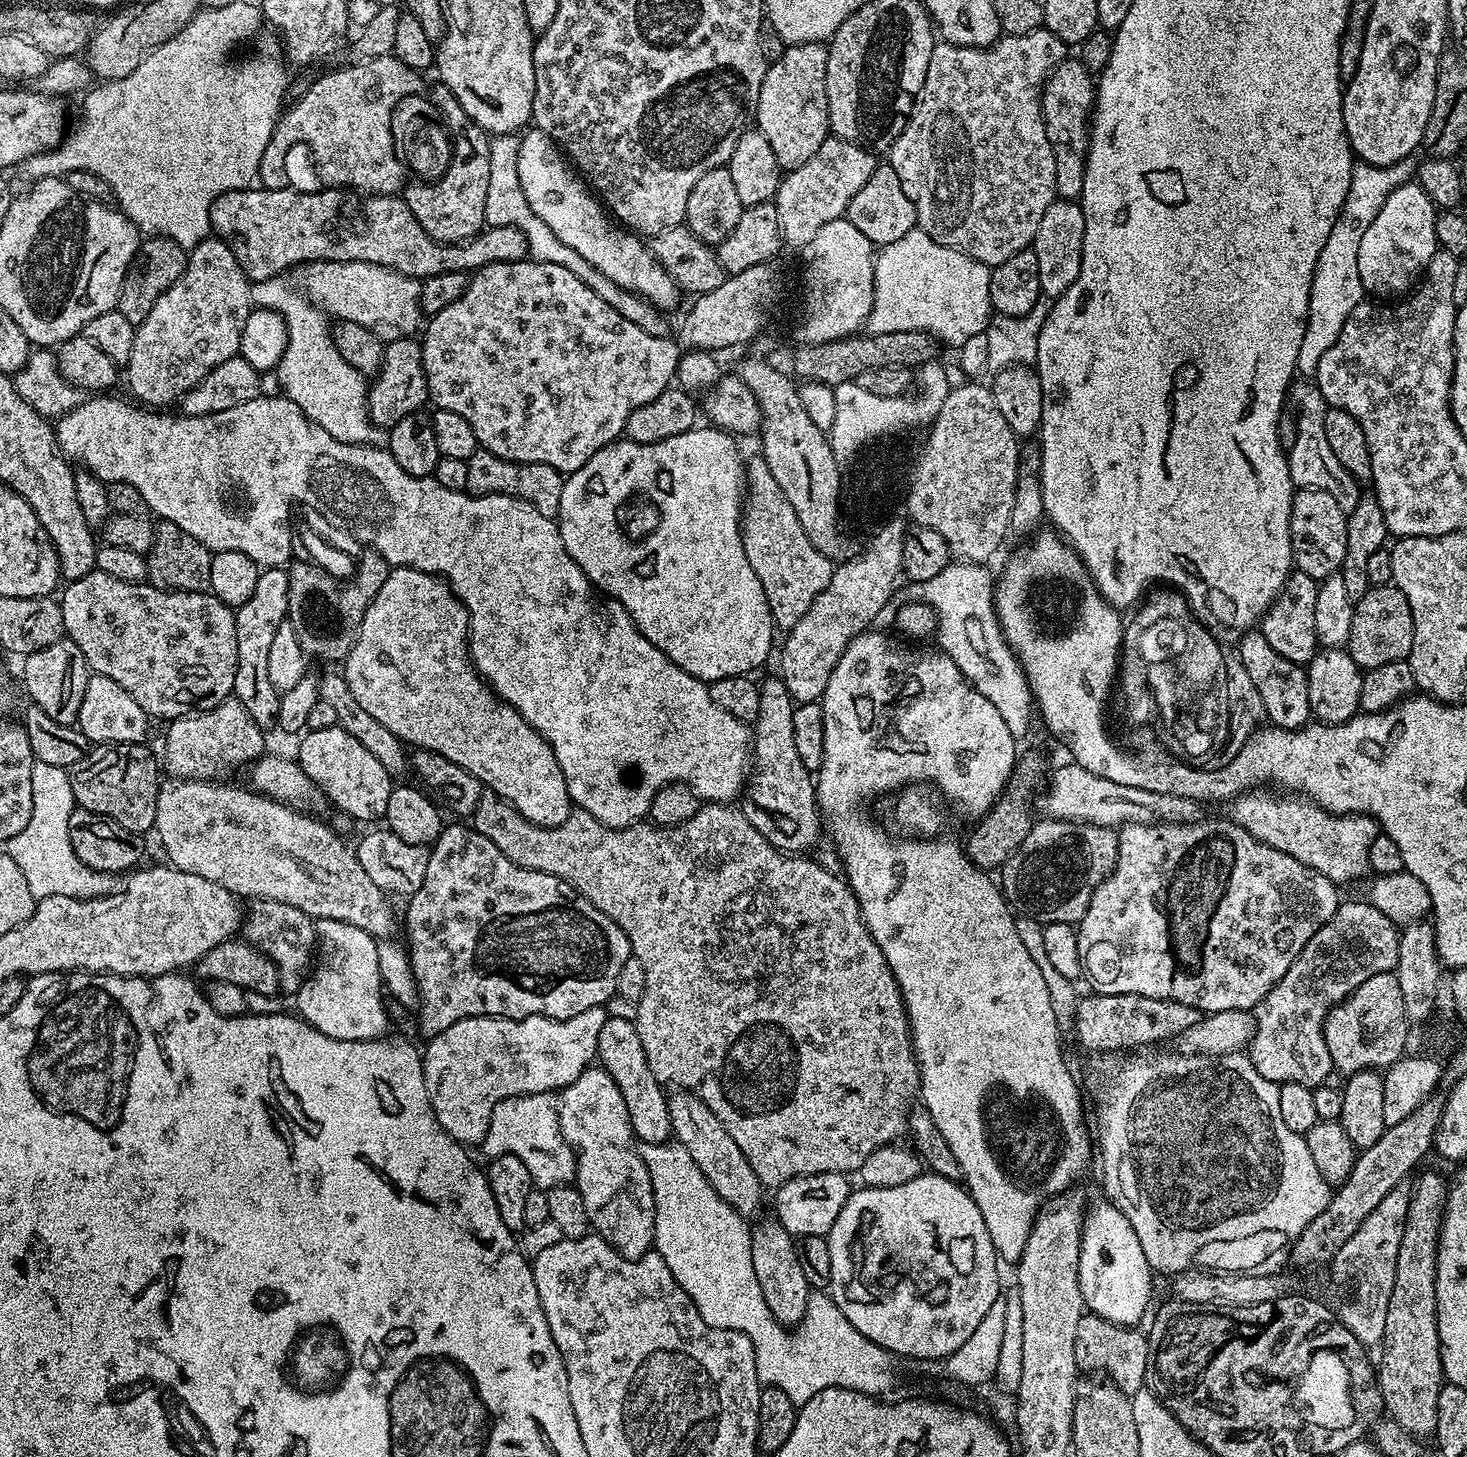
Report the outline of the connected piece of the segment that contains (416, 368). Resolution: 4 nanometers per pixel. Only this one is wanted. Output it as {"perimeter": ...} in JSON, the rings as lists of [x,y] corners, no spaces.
{"perimeter":[[[403,336],[387,341],[382,354],[382,366],[371,381],[368,390],[368,414],[380,428],[394,427],[406,414],[421,411],[429,403],[428,379],[422,366],[422,350],[419,339]]]}

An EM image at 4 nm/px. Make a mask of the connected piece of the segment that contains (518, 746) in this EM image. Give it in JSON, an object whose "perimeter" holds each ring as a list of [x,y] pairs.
{"perimeter":[[[392,568],[389,571],[381,589],[375,594],[365,611],[365,616],[361,620],[359,631],[356,633],[347,658],[342,661],[342,675],[350,686],[350,694],[354,694],[354,699],[361,704],[362,710],[366,710],[366,714],[370,714],[370,718],[382,722],[382,726],[386,726],[386,730],[390,730],[390,734],[394,734],[405,745],[413,744],[411,746],[413,749],[425,748],[434,754],[442,754],[442,758],[450,758],[450,762],[462,766],[462,770],[470,770],[470,774],[474,774],[474,778],[478,778],[487,791],[495,792],[501,800],[505,800],[507,804],[518,809],[522,818],[529,820],[531,824],[536,824],[540,828],[553,828],[564,822],[574,811],[572,799],[566,790],[566,778],[562,778],[562,766],[558,766],[558,758],[554,758],[552,747],[536,730],[531,728],[526,722],[526,718],[522,718],[522,714],[518,714],[492,692],[481,679],[476,668],[473,667],[468,654],[468,611],[465,610],[461,600],[457,600],[453,596],[452,589],[444,583],[440,576],[432,576],[429,572],[413,568]]]}

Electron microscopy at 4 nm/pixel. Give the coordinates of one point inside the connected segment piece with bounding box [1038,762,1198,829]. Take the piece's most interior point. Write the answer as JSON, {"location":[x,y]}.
{"location":[1075,794]}

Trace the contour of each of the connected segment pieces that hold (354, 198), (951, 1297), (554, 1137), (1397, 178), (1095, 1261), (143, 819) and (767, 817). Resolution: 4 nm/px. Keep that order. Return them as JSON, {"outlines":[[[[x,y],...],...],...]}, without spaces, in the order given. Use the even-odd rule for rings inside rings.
{"outlines":[[[[291,187],[265,188],[243,192],[227,192],[217,198],[210,206],[212,232],[230,246],[236,254],[236,261],[242,266],[249,281],[259,282],[287,273],[287,268],[295,269],[310,260],[353,260],[354,262],[374,262],[386,266],[404,276],[411,276],[419,281],[427,276],[443,272],[466,272],[494,262],[518,262],[528,256],[524,234],[514,228],[491,228],[485,238],[473,238],[463,244],[440,244],[422,230],[418,218],[410,206],[399,195],[363,196],[351,190],[325,187],[324,192],[291,192]]],[[[921,1174],[902,1186],[886,1186],[885,1188],[857,1187],[849,1195],[848,1201],[842,1206],[838,1218],[834,1218],[834,1226],[828,1231],[826,1237],[830,1252],[830,1295],[832,1301],[846,1314],[846,1322],[858,1330],[870,1342],[882,1346],[887,1352],[893,1352],[897,1358],[909,1356],[913,1362],[922,1360],[941,1360],[943,1356],[954,1354],[970,1334],[974,1334],[978,1322],[986,1318],[986,1310],[994,1306],[994,1302],[1001,1299],[1000,1268],[998,1257],[994,1250],[994,1242],[990,1242],[990,1230],[986,1230],[986,1222],[982,1222],[982,1214],[973,1202],[967,1187],[961,1186],[955,1180],[947,1180],[935,1174]]],[[[536,1092],[532,1096],[511,1096],[498,1102],[486,1130],[482,1151],[488,1158],[502,1154],[522,1158],[526,1170],[530,1170],[533,1185],[540,1190],[572,1184],[576,1179],[576,1154],[562,1138],[556,1100],[546,1092]]],[[[1411,159],[1399,160],[1390,166],[1374,166],[1357,163],[1352,169],[1350,190],[1346,194],[1344,209],[1330,230],[1330,238],[1326,238],[1326,246],[1318,254],[1318,266],[1314,266],[1314,278],[1310,286],[1310,306],[1306,334],[1302,338],[1302,350],[1296,363],[1297,373],[1314,374],[1318,370],[1318,362],[1322,362],[1322,354],[1338,342],[1338,334],[1342,334],[1342,326],[1346,326],[1346,318],[1350,318],[1350,310],[1354,306],[1365,303],[1366,293],[1362,286],[1362,278],[1358,278],[1358,246],[1362,242],[1362,234],[1366,234],[1366,226],[1378,218],[1378,210],[1386,203],[1386,198],[1398,190],[1398,186],[1408,184],[1414,176],[1414,164]]],[[[1103,1203],[1087,1209],[1084,1229],[1080,1231],[1078,1282],[1084,1306],[1093,1316],[1101,1316],[1115,1324],[1136,1326],[1152,1300],[1154,1273],[1150,1262],[1146,1262],[1146,1254],[1142,1254],[1142,1242],[1138,1242],[1130,1218],[1126,1218],[1115,1204]]],[[[147,743],[138,744],[101,744],[93,747],[69,771],[70,796],[81,808],[90,810],[107,820],[113,820],[128,832],[148,834],[156,826],[156,807],[158,806],[158,790],[162,783],[161,773],[158,771],[158,760],[152,757],[152,752],[147,748]]],[[[778,678],[760,684],[758,718],[751,725],[754,767],[742,793],[745,818],[775,848],[789,854],[804,854],[816,844],[822,832],[822,813],[816,805],[813,773],[802,766],[794,746],[794,710],[796,704],[790,690]],[[821,820],[821,824],[820,824]]]]}

